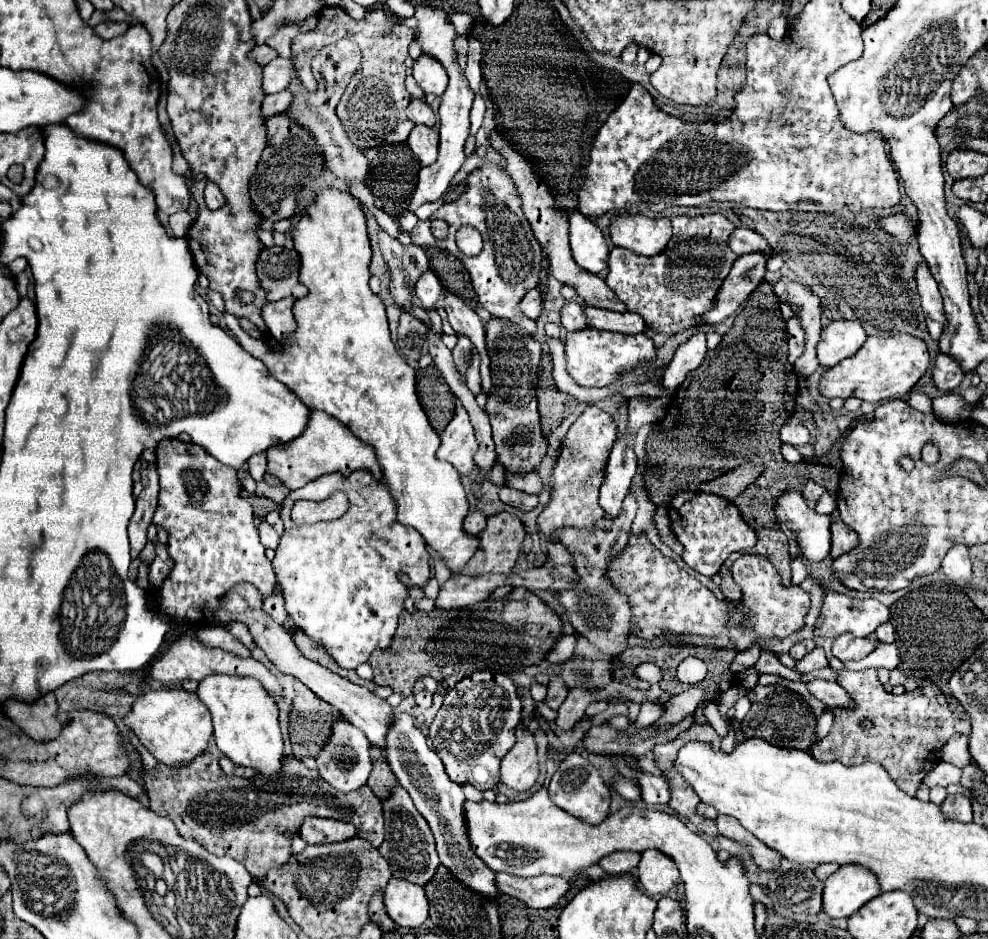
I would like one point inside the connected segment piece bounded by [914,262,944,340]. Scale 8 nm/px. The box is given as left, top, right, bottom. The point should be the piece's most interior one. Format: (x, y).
(927, 288)

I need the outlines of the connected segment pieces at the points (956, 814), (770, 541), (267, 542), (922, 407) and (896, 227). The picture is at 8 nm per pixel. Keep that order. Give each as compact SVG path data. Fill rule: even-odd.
M948 796L942 804L940 810L958 822L972 822L972 806L970 806L970 798L966 796Z
M760 528L758 530L758 544L754 550L750 550L750 554L758 554L758 556L766 556L774 568L778 570L782 584L790 586L790 578L792 578L792 568L790 568L790 552L788 552L788 538L782 530L778 528Z
M262 522L260 528L258 528L258 532L260 532L260 540L262 540L262 544L264 544L266 548L272 548L272 550L278 548L278 540L280 540L280 536L270 528L268 522Z
M910 392L907 401L914 409L924 412L933 413L932 399L923 393Z
M894 214L888 218L880 218L878 222L886 232L890 232L894 238L900 240L900 244L908 244L910 238L914 238L916 234L912 232L912 224L904 214Z

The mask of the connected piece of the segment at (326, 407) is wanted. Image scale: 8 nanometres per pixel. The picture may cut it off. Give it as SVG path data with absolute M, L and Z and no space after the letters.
M332 186L322 188L316 200L302 212L292 232L292 238L294 238L294 250L300 256L298 280L308 288L308 294L296 300L292 308L298 328L292 334L284 336L278 342L280 348L274 350L264 340L254 340L250 336L248 340L242 340L246 336L244 330L238 324L236 317L227 312L223 313L226 325L254 358L260 358L266 364L268 372L276 380L292 388L300 398L304 398L304 402L310 408L334 416L344 426L348 426L356 438L376 448L376 456L384 472L384 482L388 484L392 498L398 502L398 522L416 528L426 540L426 544L438 554L442 554L446 566L454 574L458 574L458 570L464 566L464 562L468 562L468 558L476 550L476 536L468 536L462 530L462 522L468 514L466 492L456 468L436 458L440 438L432 430L418 402L414 368L410 368L396 352L390 340L384 304L368 286L372 248L370 248L364 208L348 192L342 192Z

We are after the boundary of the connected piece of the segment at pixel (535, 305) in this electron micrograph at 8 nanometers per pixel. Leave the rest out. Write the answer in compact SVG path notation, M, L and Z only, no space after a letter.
M540 288L528 290L528 294L526 294L526 296L522 298L522 302L520 302L520 308L522 308L522 312L524 312L528 318L536 320L536 318L542 314L542 310L544 310L544 300L542 300Z

